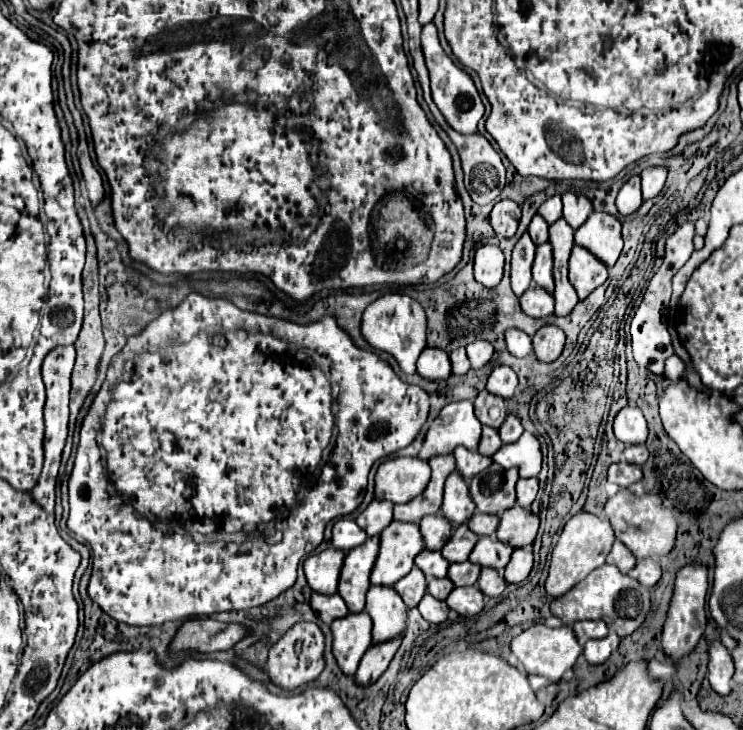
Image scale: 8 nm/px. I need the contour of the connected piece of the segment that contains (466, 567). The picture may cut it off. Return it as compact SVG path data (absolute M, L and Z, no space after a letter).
M470 561L464 563L452 563L448 567L448 579L460 587L460 585L474 585L480 575L480 565L474 565Z

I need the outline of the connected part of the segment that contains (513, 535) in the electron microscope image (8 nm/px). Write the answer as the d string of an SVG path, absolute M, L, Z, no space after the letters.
M512 507L500 515L498 539L512 547L526 547L536 539L540 519L532 515L528 509Z

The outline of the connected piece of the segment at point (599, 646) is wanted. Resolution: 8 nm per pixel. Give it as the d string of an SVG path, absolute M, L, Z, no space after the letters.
M610 631L610 635L604 637L604 639L588 641L588 643L584 645L584 657L586 657L586 661L592 663L592 665L604 663L604 661L610 657L610 653L618 647L618 641L620 641L620 639L618 639L618 635L616 635L614 631Z

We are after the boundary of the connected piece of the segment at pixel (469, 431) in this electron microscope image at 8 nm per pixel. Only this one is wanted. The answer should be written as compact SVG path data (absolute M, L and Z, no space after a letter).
M472 401L448 403L430 425L418 459L428 461L434 455L448 455L458 445L476 449L482 433L482 423L476 421Z

